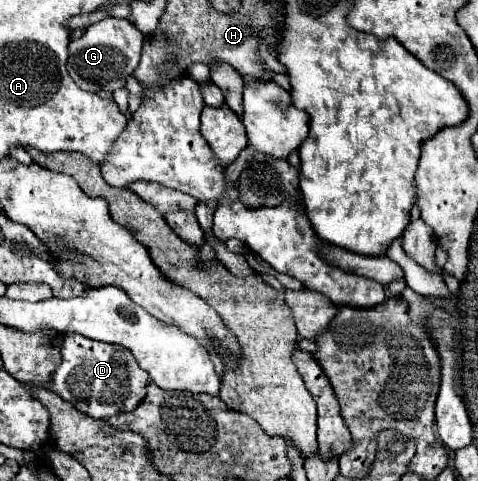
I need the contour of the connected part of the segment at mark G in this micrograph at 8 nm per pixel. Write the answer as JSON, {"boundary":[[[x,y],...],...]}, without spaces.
{"boundary":[[[104,18],[86,28],[84,36],[72,40],[68,46],[68,74],[72,80],[86,92],[114,92],[124,88],[126,78],[140,62],[144,36],[130,24],[128,20],[120,18]]]}

